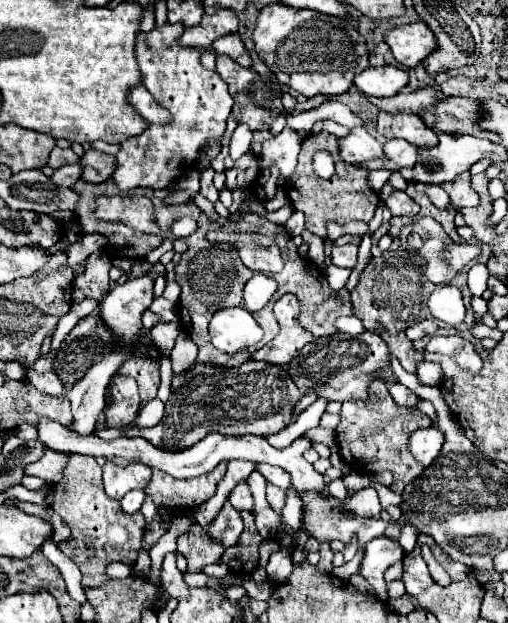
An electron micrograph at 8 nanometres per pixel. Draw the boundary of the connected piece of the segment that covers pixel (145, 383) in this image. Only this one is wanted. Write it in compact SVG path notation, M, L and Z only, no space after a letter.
M128 359L116 375L130 375L136 379L140 389L140 407L144 407L148 401L156 397L156 389L160 385L160 371L156 363L148 363L148 359Z

